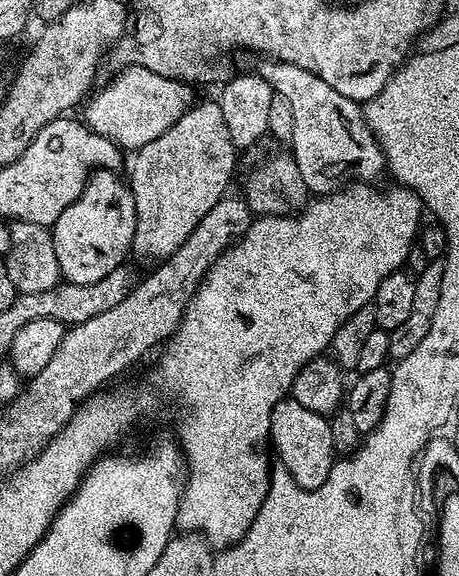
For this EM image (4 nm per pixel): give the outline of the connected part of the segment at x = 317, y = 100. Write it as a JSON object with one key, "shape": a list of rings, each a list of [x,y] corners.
{"shape":[[[262,59],[257,72],[270,84],[276,95],[289,101],[293,113],[293,132],[289,139],[290,157],[294,158],[301,180],[312,195],[333,194],[352,184],[375,184],[385,174],[385,159],[373,136],[360,103],[329,88],[321,76],[305,72],[295,64]]]}

